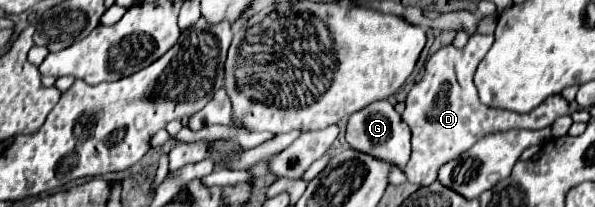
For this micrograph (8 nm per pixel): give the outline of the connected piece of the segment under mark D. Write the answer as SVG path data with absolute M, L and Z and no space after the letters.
M475 33L463 49L447 45L429 57L425 65L423 79L413 85L407 95L407 107L403 111L405 123L411 127L413 153L405 167L405 175L415 185L431 185L437 179L437 169L449 159L467 151L481 137L507 129L543 129L549 127L557 117L567 115L567 101L561 95L553 95L541 103L539 109L519 115L513 111L485 107L477 97L477 87L473 85L473 75L479 61L493 45L493 35Z

